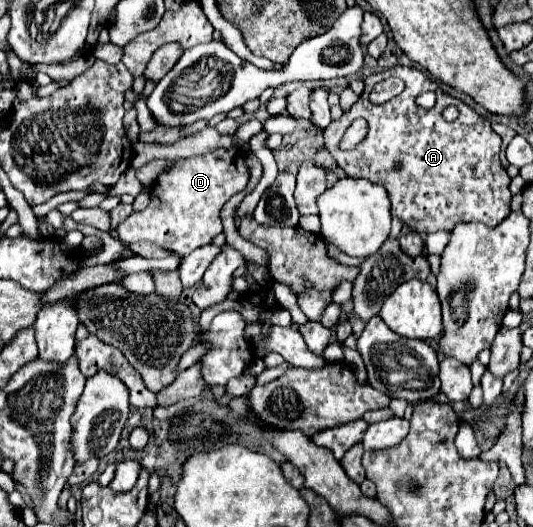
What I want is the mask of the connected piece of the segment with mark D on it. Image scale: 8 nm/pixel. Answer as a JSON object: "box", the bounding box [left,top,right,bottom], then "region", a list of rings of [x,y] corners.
{"box":[116,147,250,255],"region":[[[232,147],[176,161],[172,169],[162,173],[154,183],[150,205],[144,211],[132,211],[132,215],[116,227],[118,237],[126,243],[150,241],[178,255],[188,255],[212,243],[212,239],[222,233],[222,205],[248,183],[250,173],[246,163],[242,163],[242,155],[240,149]]]}

